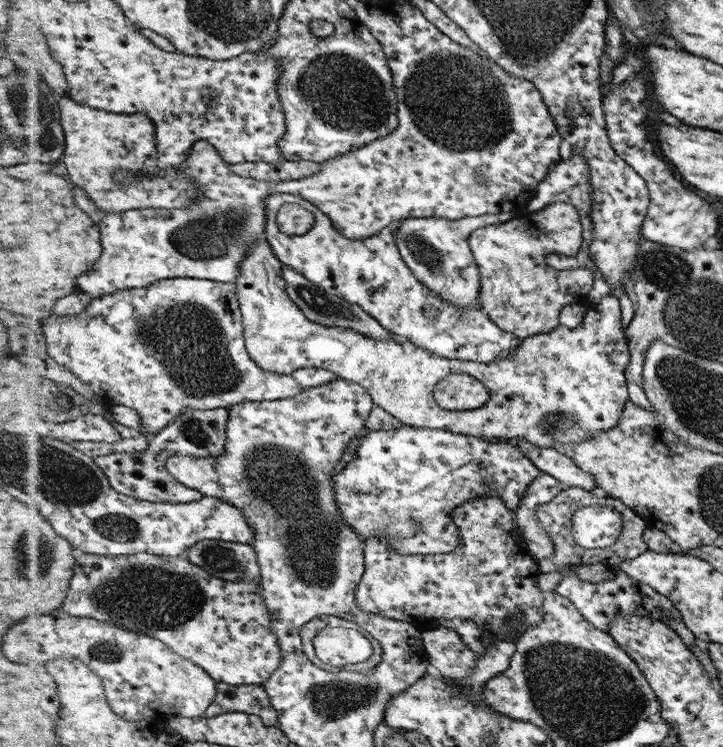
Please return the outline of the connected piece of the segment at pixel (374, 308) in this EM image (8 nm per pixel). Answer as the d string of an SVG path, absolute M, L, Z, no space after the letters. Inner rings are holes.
M278 192L268 199L268 206L269 219L264 237L281 264L291 266L326 293L359 304L393 334L403 336L442 358L483 363L513 353L521 343L522 338L496 326L481 309L447 303L415 277L411 267L403 261L393 233L399 222L405 219L392 221L370 238L350 240L337 232L332 221L317 206L300 196ZM286 203L299 204L314 215L315 224L308 235L290 236L280 232L276 224L277 214Z

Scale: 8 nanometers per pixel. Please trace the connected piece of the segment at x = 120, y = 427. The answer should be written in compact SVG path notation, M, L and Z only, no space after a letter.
M113 417L112 424L114 424L114 428L116 428L122 436L121 444L112 444L112 446L94 446L92 442L80 442L79 440L75 440L75 442L73 442L74 446L84 452L90 450L90 452L92 452L90 456L94 457L109 455L110 453L138 452L138 450L144 452L144 450L148 450L151 439L148 439L140 430L117 422Z

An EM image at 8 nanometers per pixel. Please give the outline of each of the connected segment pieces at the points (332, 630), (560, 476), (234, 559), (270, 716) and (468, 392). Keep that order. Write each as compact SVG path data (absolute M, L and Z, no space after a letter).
M348 626L340 627L325 627L320 630L313 639L313 647L316 656L326 664L335 668L342 668L345 664L358 664L367 660L372 654L372 645L360 632L355 629L350 629Z
M522 442L517 448L535 463L536 468L553 476L562 484L600 493L591 472L582 470L572 457L560 453L558 448L544 448L526 442Z
M203 540L191 546L186 556L216 578L262 584L260 557L252 543Z
M219 683L217 699L204 717L214 718L228 713L254 714L261 716L266 726L278 724L278 713L265 685Z
M449 374L434 388L435 401L444 410L466 411L479 409L491 398L491 391L471 374Z

